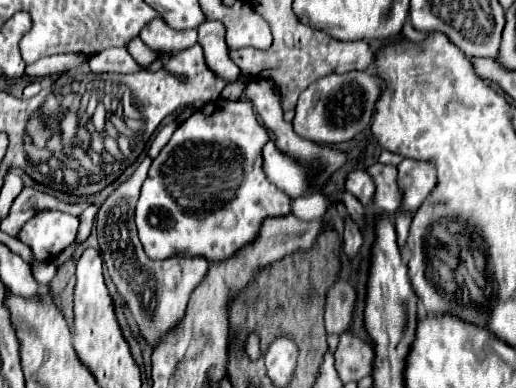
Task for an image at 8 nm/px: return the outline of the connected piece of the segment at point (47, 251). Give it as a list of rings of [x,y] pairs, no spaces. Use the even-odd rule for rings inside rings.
[[[61,211],[37,213],[23,229],[19,239],[29,245],[37,259],[51,259],[75,241],[79,219]]]

